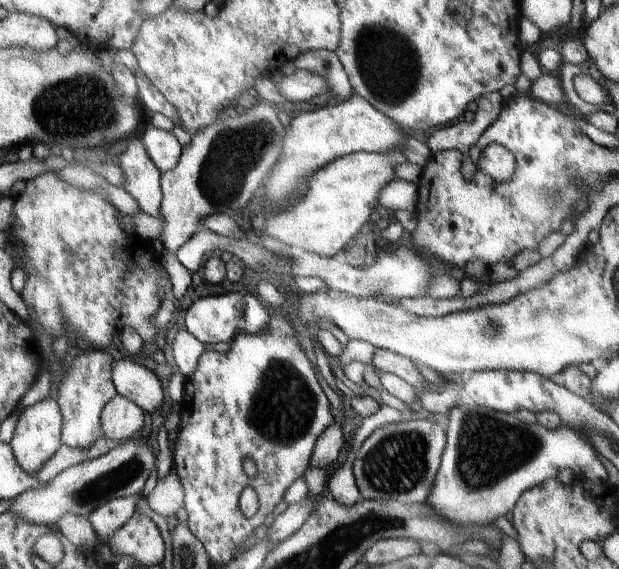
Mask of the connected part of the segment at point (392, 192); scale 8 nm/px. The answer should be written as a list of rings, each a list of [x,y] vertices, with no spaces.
[[[394,180],[383,187],[380,192],[379,203],[383,207],[406,209],[410,213],[416,213],[416,204],[419,198],[417,184],[406,180]]]

